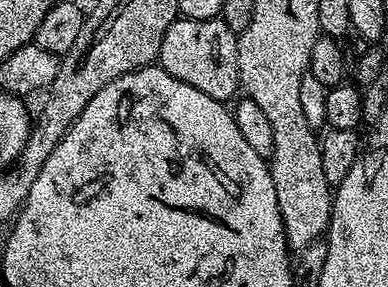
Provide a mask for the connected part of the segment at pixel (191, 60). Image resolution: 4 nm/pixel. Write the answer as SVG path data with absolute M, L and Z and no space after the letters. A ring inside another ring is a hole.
M176 18L168 26L164 38L160 42L157 63L172 78L180 82L188 82L188 86L196 86L200 94L208 94L208 98L229 101L229 96L239 91L238 82L238 38L223 20L215 18L212 20L188 20L185 18Z

